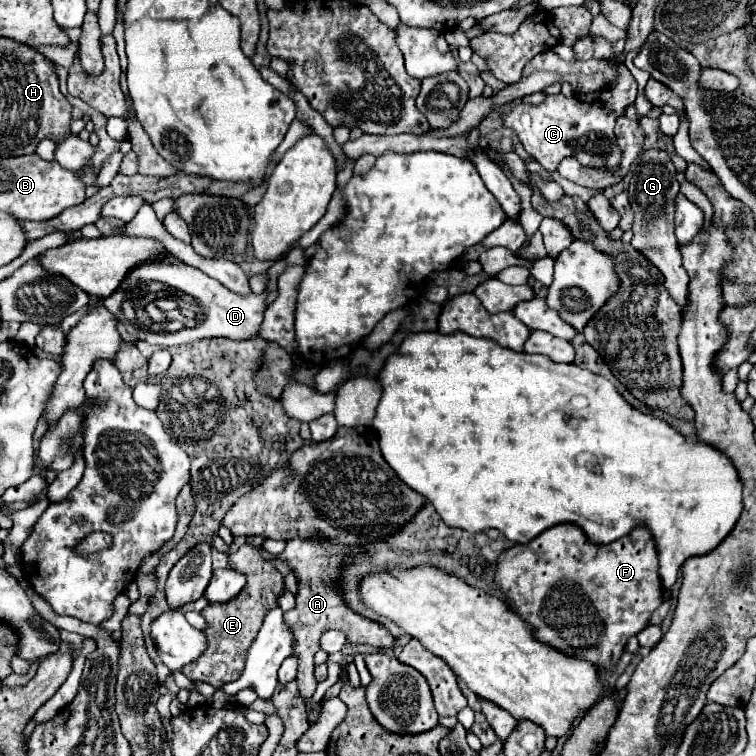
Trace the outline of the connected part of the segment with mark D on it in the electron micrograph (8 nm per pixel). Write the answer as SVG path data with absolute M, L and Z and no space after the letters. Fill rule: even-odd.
M164 254L164 256L160 256L160 258L146 260L146 262L134 266L134 268L128 272L128 276L122 280L120 288L118 288L112 296L102 298L102 300L96 300L96 302L92 300L88 306L85 306L74 314L64 316L57 324L42 325L34 324L34 322L22 322L22 326L20 326L18 334L16 334L16 340L32 348L32 346L34 346L34 336L36 336L45 326L59 328L67 335L70 332L69 330L76 326L85 314L90 310L94 310L94 308L100 308L100 306L106 308L108 312L112 312L118 320L122 320L122 322L126 324L126 328L128 328L130 334L134 334L138 340L146 340L146 342L150 342L150 344L176 346L176 344L186 344L186 342L200 340L200 338L220 338L220 336L232 338L232 340L238 340L238 338L244 340L244 338L250 338L250 336L256 336L256 334L258 334L258 326L260 326L262 316L264 316L264 310L266 310L266 306L268 306L268 302L266 302L268 296L270 296L270 292L250 294L250 296L234 296L234 292L230 292L228 288L224 288L222 284L218 284L218 280L206 276L206 274L200 272L198 268L192 268L192 266L188 266L188 264L180 262L180 260L176 260L172 254L170 254L170 256ZM152 280L162 282L162 284L166 284L166 286L170 286L170 288L174 288L174 290L180 290L180 292L190 294L190 296L204 308L204 322L198 324L198 326L194 326L194 328L188 328L188 330L182 328L182 330L176 332L176 334L170 334L170 332L144 332L142 328L136 328L134 324L130 324L130 322L124 318L124 314L122 314L122 302L124 302L124 298L126 298L126 292L128 292L128 290L134 290L134 288L140 288L142 284L152 282Z

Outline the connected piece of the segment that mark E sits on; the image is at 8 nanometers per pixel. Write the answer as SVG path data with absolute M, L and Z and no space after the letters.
M252 544L240 546L238 552L230 556L228 568L246 574L248 584L230 602L226 602L226 604L210 604L210 606L206 606L202 610L202 616L204 616L204 620L208 624L202 630L206 634L206 638L208 638L208 646L198 656L198 660L194 660L194 662L190 662L190 664L186 664L182 668L182 672L190 680L208 682L214 688L220 688L222 684L232 682L232 680L236 680L242 674L246 652L248 652L250 644L254 642L254 636L258 634L258 628L262 626L264 616L272 608L278 606L278 596L282 596L282 592L286 590L284 576L280 574L276 564L278 564L278 558L262 558L260 548L252 546Z

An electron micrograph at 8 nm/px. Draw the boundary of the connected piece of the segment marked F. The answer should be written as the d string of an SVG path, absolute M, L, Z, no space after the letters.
M570 522L556 524L528 544L514 544L504 550L496 564L494 582L504 594L508 608L532 626L538 642L556 648L564 656L574 656L606 670L618 666L626 642L650 624L650 616L662 604L664 592L658 576L654 536L646 526L636 526L630 534L610 544L594 544L580 526Z

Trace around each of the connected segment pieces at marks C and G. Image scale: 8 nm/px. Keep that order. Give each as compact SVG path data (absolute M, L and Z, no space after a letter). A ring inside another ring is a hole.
M622 66L618 80L598 92L574 94L572 98L566 98L564 94L550 94L538 106L518 104L504 114L504 124L516 130L518 140L522 142L526 152L546 170L556 170L564 156L574 156L584 166L606 172L618 172L622 150L616 144L614 122L620 114L624 114L626 104L634 100L636 80L630 70Z
M650 148L644 150L638 160L632 164L632 180L630 180L630 206L634 210L634 224L632 224L632 246L642 252L664 276L664 288L668 290L670 298L680 306L680 310L686 308L688 302L688 274L682 266L682 254L674 236L674 198L678 192L684 194L690 201L696 204L704 212L705 229L710 226L713 219L713 208L707 196L695 185L685 182L680 186L676 180L676 170L686 170L687 162L678 154L671 157L660 150L660 148ZM670 158L671 161L670 162Z

